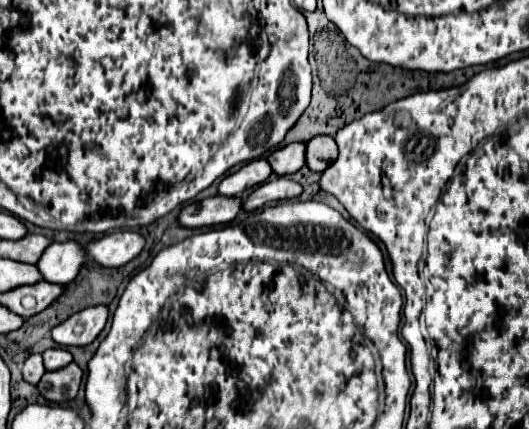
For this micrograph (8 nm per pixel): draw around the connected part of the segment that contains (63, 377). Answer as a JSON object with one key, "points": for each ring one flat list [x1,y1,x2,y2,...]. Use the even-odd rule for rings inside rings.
{"points":[[72,362,62,370,46,372,38,384,38,390,50,402,66,402,78,394,82,376,84,376,82,368,76,362]]}

